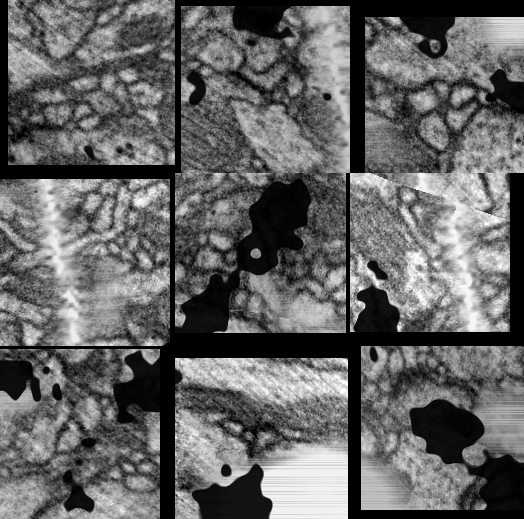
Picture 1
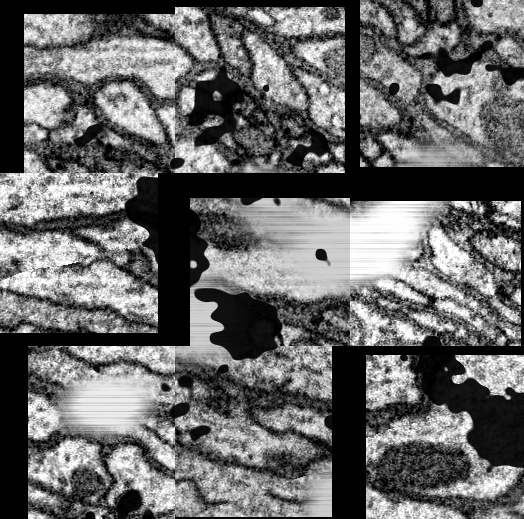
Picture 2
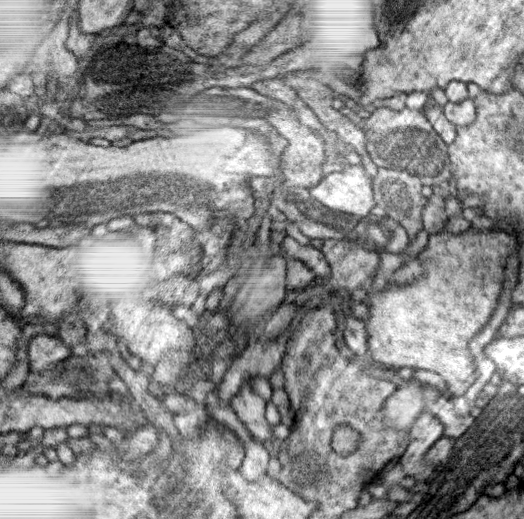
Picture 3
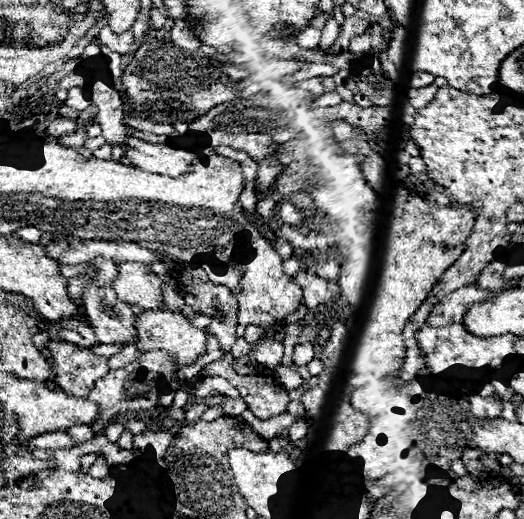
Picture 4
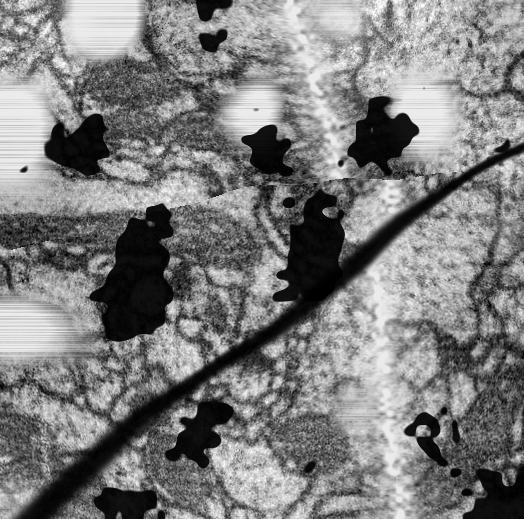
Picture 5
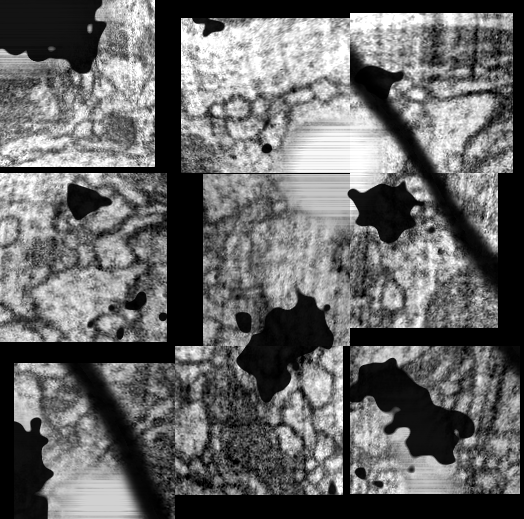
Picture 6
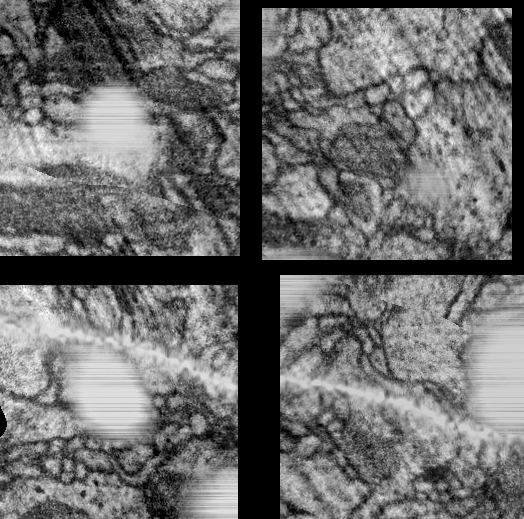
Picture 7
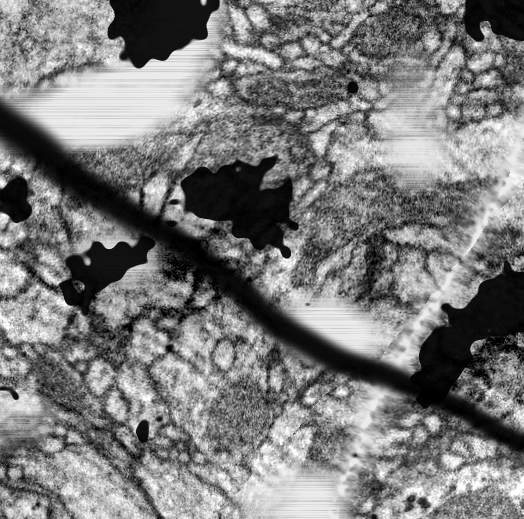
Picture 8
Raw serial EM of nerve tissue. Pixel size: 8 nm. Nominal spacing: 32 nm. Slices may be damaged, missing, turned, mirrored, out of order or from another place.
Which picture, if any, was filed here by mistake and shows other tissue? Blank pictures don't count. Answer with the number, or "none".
2

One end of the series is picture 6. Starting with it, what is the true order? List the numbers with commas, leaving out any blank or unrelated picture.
6, 3, 7, 5, 4, 8, 1

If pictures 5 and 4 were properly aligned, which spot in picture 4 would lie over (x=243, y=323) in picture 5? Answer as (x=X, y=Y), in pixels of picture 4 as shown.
(x=242, y=316)

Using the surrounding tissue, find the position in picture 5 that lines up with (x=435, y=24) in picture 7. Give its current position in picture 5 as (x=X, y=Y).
(x=459, y=45)

